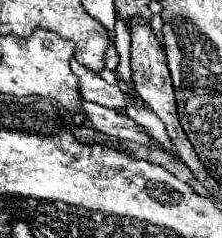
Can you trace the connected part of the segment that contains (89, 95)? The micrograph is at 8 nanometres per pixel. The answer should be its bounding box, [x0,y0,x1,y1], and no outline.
[71,60,137,112]

